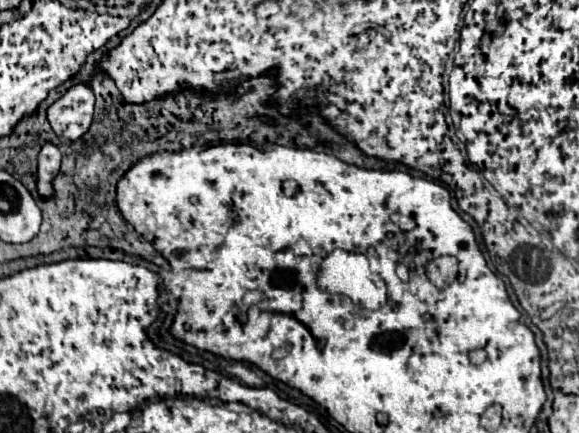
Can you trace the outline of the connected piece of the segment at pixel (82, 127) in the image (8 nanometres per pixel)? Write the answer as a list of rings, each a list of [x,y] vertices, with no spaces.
[[[86,84],[72,86],[48,108],[52,130],[64,140],[78,140],[88,132],[94,116],[94,94]]]

